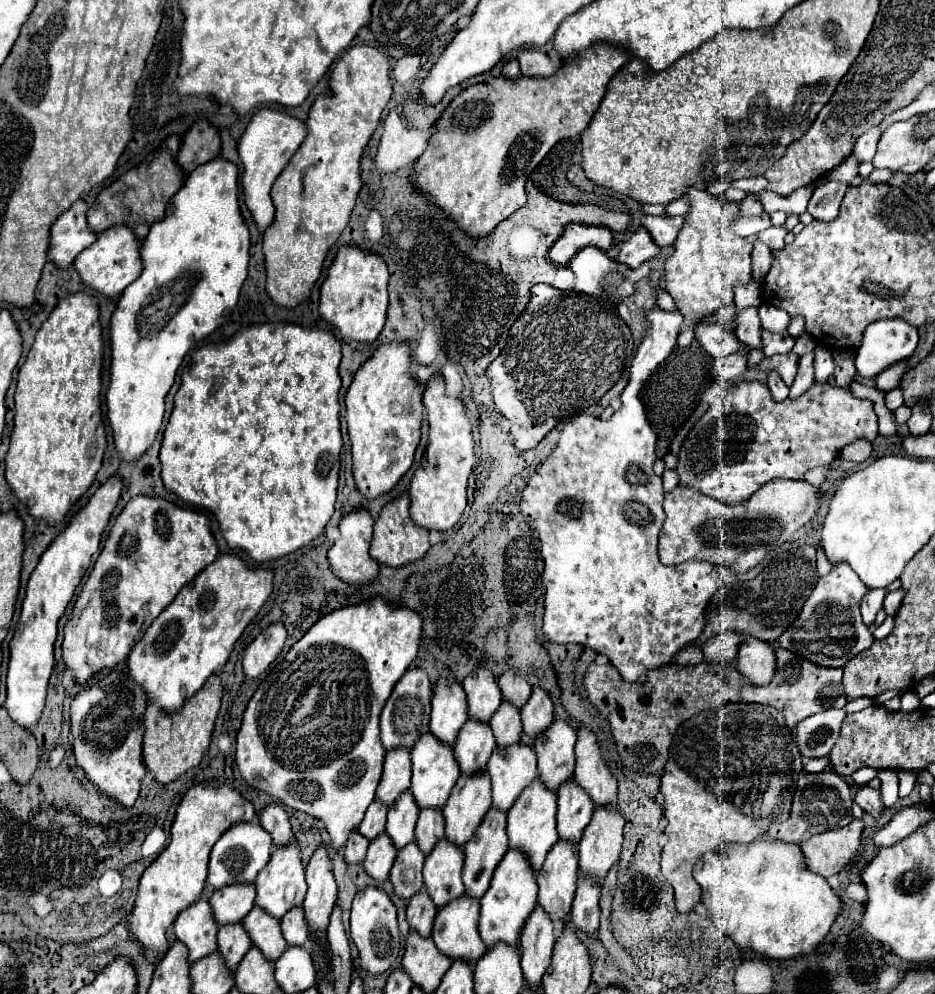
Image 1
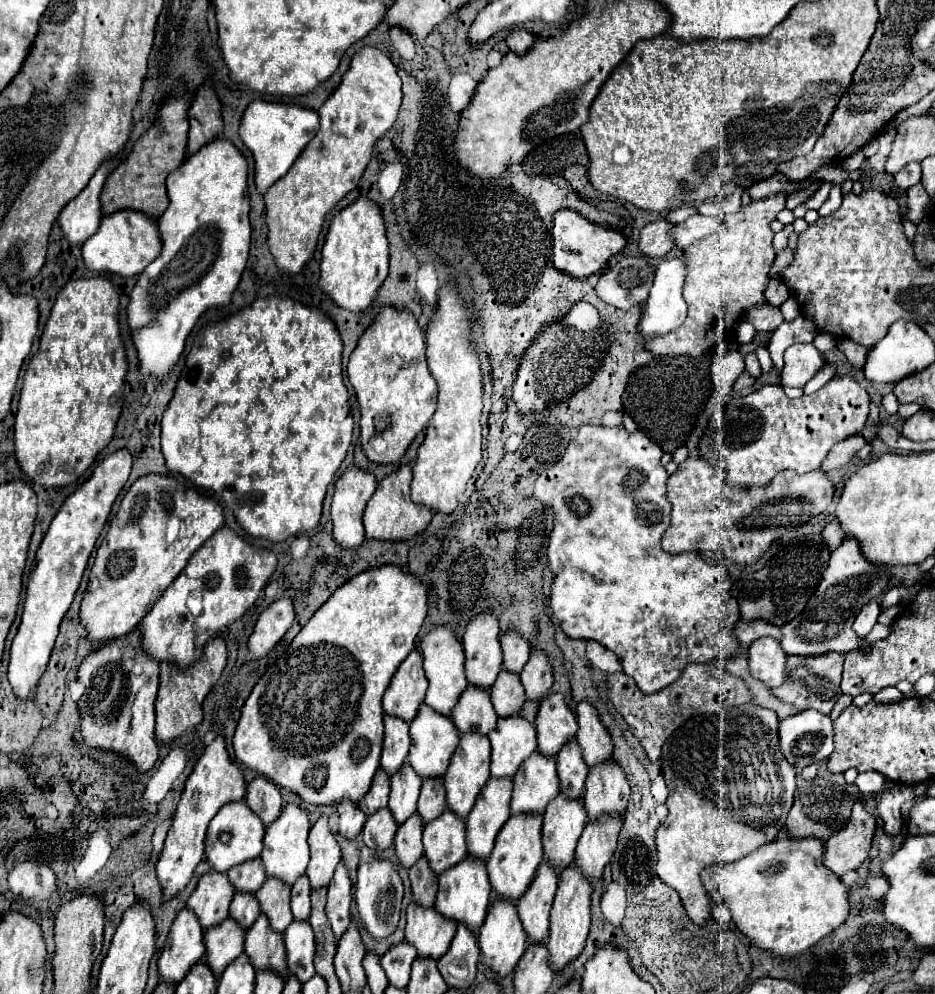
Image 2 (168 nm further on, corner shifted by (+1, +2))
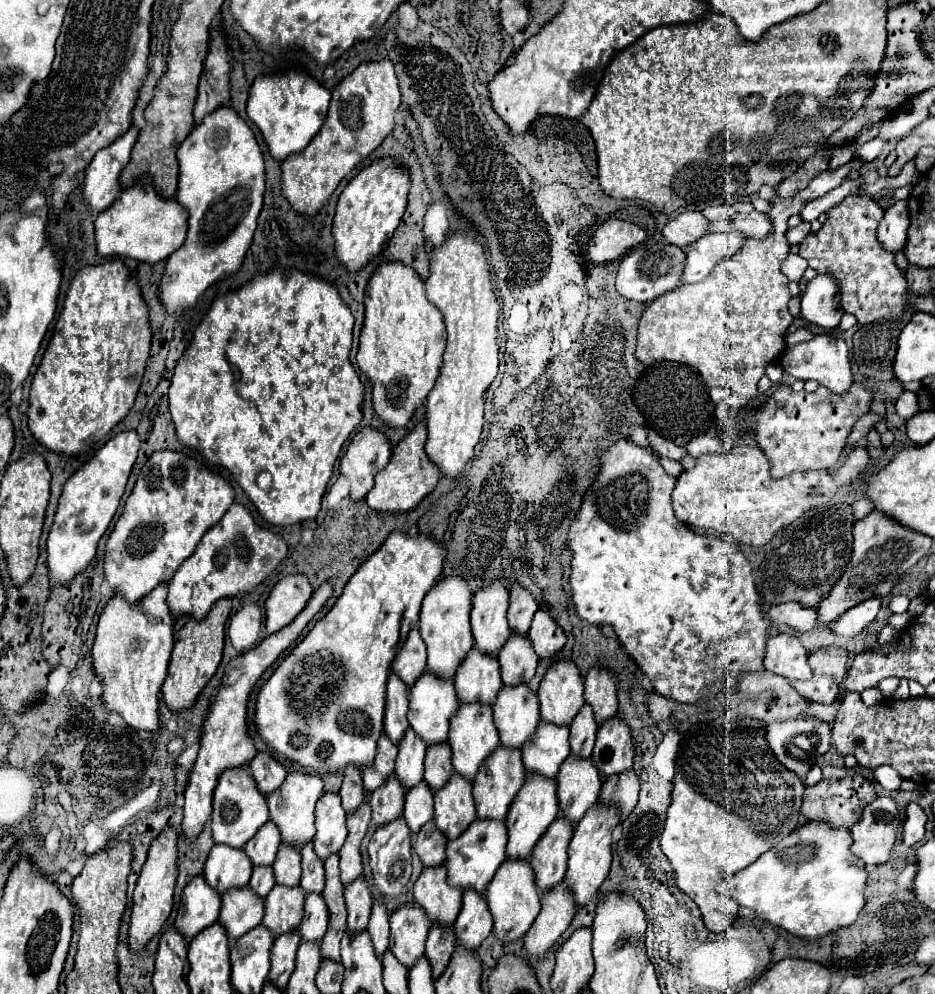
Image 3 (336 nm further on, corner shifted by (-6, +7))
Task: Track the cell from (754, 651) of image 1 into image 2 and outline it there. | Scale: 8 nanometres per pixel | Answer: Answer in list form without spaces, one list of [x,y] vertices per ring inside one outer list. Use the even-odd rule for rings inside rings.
[[[759,638],[749,648],[749,668],[751,674],[767,684],[769,688],[777,688],[785,682],[785,662],[787,654],[781,644],[773,638]]]

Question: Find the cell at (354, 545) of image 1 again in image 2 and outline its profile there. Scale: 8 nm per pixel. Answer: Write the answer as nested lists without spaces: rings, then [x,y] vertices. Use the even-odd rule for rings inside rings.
[[[351,464],[335,482],[331,516],[333,516],[333,536],[343,548],[361,546],[363,532],[363,510],[367,500],[373,496],[377,480],[371,472]]]

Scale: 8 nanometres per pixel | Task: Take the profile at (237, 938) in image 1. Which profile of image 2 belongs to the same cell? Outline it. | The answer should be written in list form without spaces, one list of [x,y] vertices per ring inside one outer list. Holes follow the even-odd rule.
[[[237,892],[233,896],[231,908],[229,908],[229,916],[233,916],[245,930],[259,918],[259,914],[261,914],[261,906],[259,906],[255,894]]]

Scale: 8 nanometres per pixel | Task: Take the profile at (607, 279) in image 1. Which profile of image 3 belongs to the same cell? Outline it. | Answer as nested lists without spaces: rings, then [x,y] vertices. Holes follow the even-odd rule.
[[[638,245],[620,261],[620,269],[616,277],[616,291],[626,299],[632,299],[638,303],[650,303],[656,297],[680,285],[682,265],[684,265],[684,249],[676,245],[664,245],[662,249],[648,249],[646,245]]]

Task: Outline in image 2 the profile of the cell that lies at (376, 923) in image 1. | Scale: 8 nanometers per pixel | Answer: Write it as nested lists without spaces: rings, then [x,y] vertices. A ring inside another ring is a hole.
[[[375,856],[369,862],[359,864],[357,870],[357,884],[355,884],[355,900],[361,914],[361,920],[365,922],[365,928],[379,940],[395,932],[401,912],[401,900],[403,900],[403,882],[397,874],[397,868],[391,860]]]

